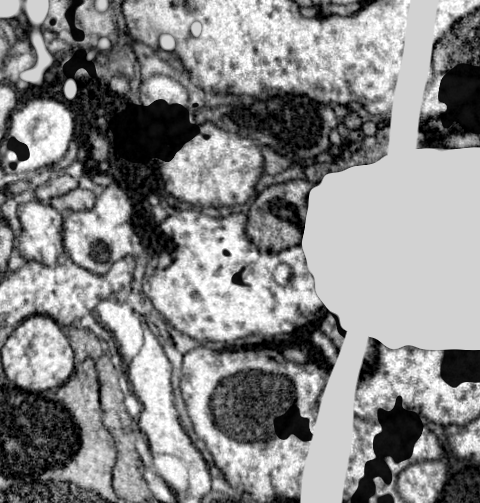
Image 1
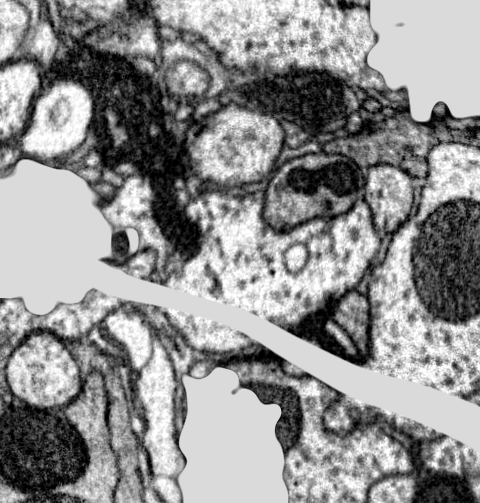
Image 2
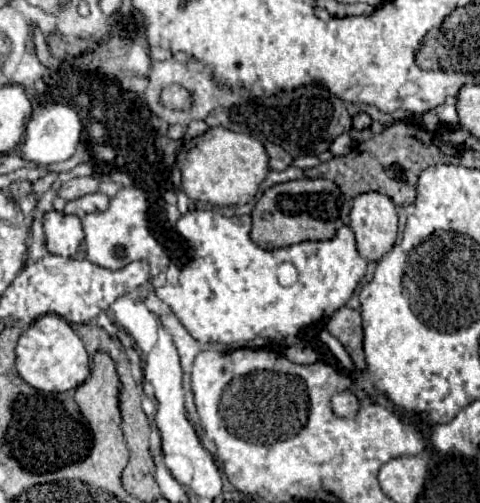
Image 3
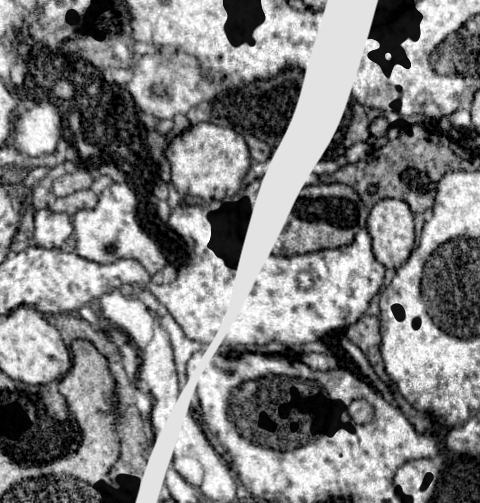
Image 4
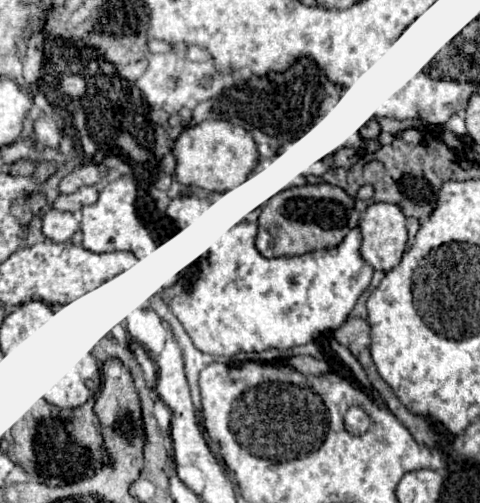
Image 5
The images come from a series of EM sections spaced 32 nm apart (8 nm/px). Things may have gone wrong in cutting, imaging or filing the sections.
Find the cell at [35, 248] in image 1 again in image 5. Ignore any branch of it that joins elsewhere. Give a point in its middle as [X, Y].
[59, 227]

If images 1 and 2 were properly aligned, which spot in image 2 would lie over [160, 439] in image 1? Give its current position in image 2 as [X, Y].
[159, 461]

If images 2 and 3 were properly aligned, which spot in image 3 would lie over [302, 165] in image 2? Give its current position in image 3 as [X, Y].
[287, 192]

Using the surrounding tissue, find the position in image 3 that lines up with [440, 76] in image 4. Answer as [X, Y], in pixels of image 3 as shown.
[423, 70]

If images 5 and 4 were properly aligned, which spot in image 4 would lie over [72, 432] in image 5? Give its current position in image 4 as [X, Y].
[41, 409]

